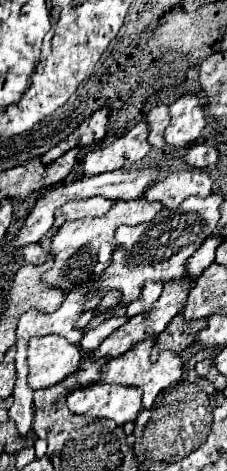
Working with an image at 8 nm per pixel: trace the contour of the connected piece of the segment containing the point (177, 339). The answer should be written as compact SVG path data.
M180 313L168 323L168 327L158 335L156 345L150 354L150 360L155 362L158 358L158 353L164 349L182 353L188 347L192 347L196 343L196 335L200 333L200 329L206 327L206 319L200 321L186 321Z

